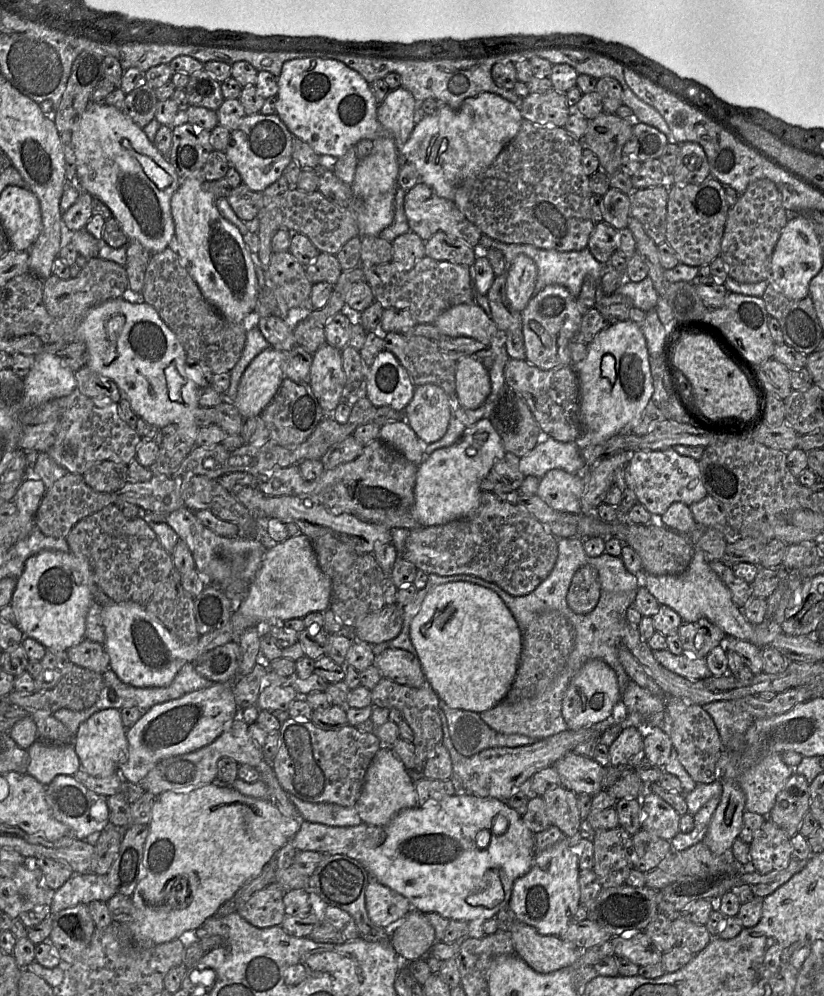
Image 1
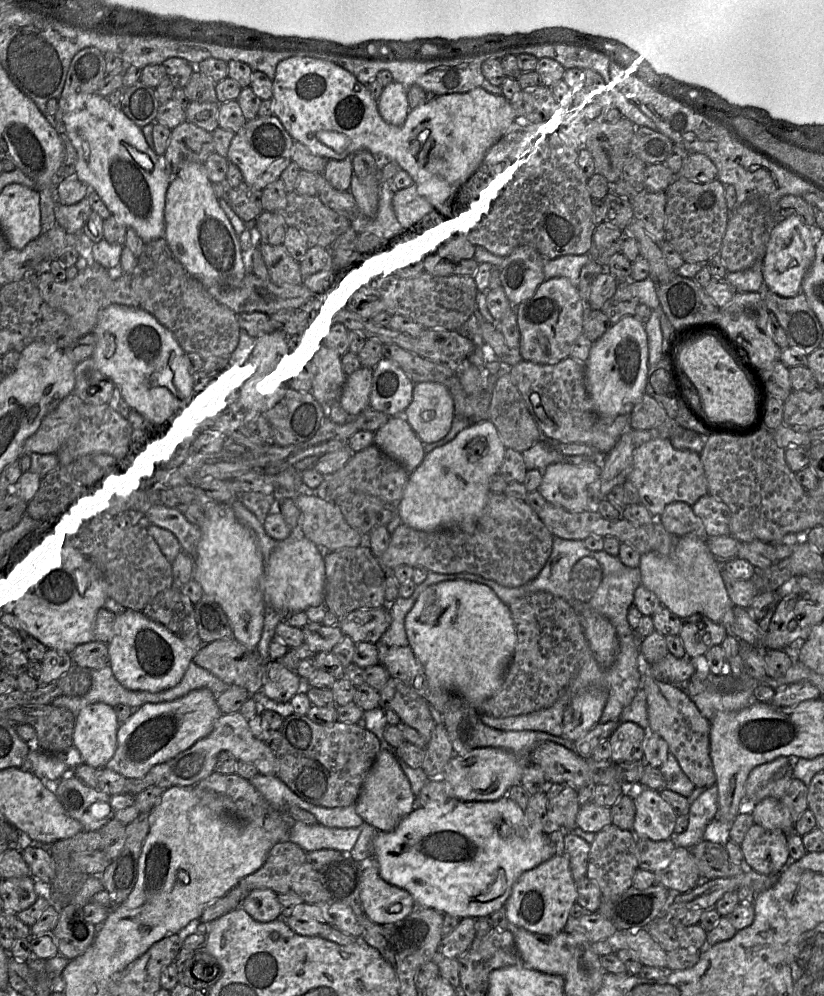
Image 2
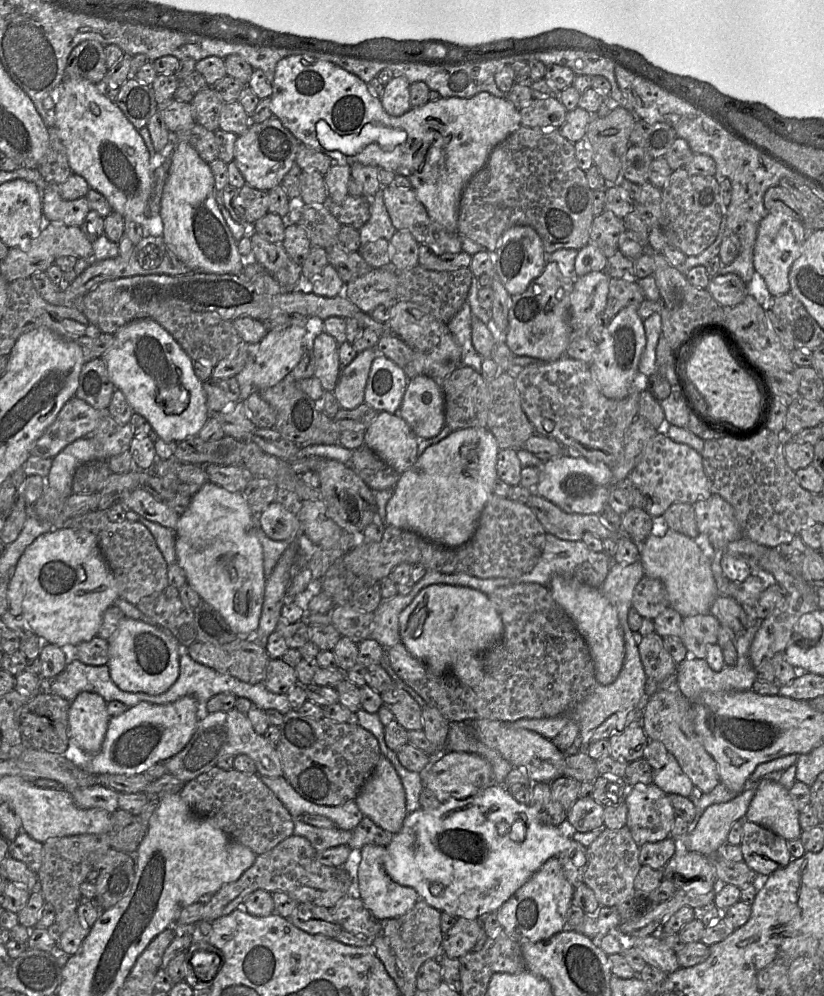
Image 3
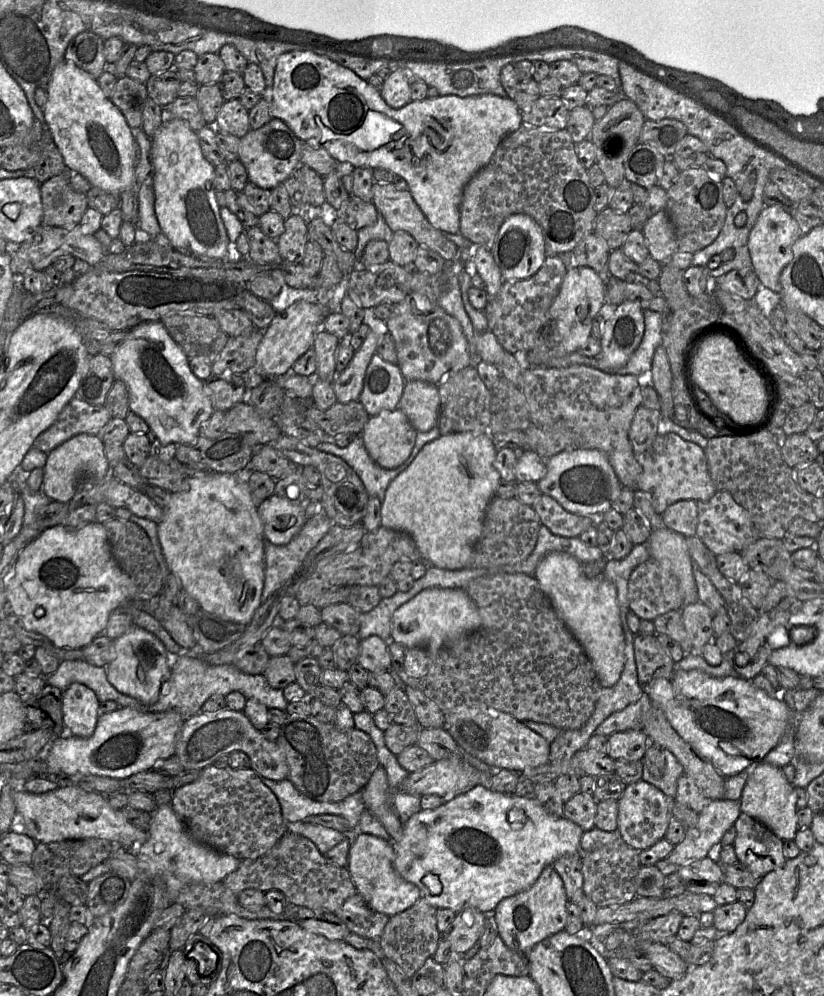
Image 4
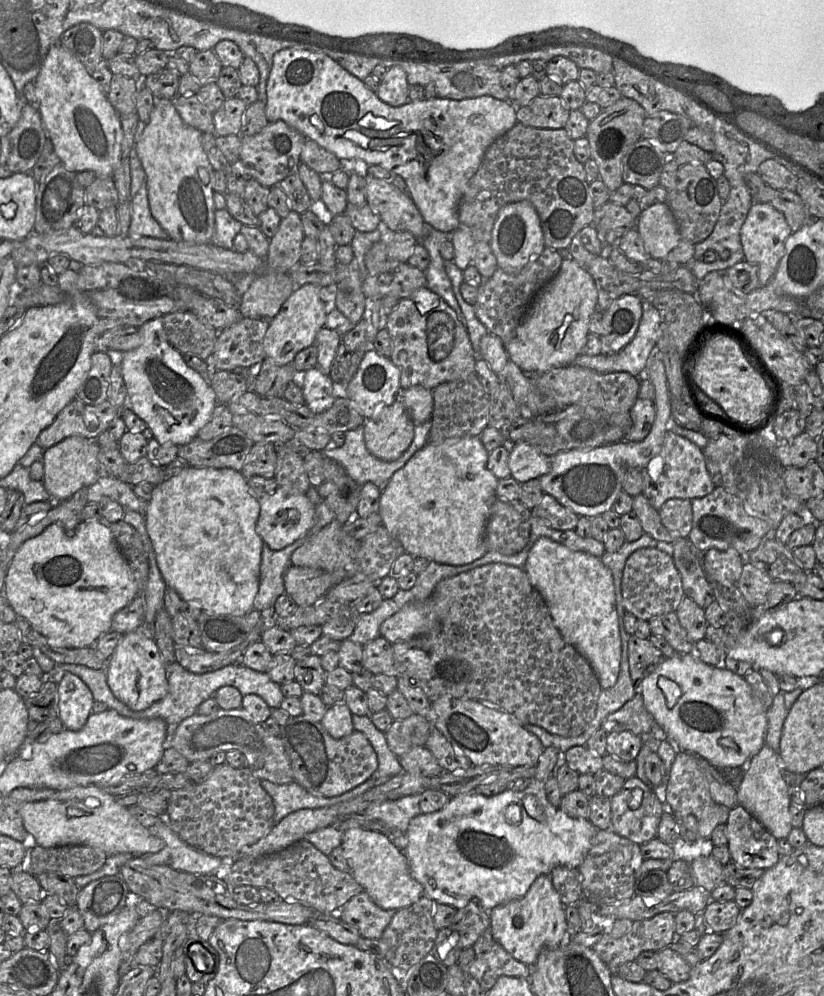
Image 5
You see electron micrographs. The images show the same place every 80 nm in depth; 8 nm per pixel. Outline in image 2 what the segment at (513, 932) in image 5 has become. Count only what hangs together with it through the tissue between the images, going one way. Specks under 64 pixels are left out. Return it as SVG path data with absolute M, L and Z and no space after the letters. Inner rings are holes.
M556 854L524 872L516 880L504 908L507 919L512 925L522 927L537 936L555 936L563 931L576 898L576 885L571 874L569 859L565 854Z

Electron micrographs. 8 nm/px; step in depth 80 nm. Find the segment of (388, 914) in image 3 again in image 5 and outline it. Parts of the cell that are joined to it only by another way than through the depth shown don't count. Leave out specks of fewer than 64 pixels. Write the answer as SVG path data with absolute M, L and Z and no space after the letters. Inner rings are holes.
M353 827L343 832L341 847L350 873L379 907L399 910L424 896L423 885L411 875L407 857L384 833Z

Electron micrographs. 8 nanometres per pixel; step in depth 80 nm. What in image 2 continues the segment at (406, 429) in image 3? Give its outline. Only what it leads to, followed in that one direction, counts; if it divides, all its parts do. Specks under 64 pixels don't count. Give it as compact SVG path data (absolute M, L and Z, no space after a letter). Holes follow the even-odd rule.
M391 416L374 432L373 443L401 463L410 473L423 461L423 442L403 416Z

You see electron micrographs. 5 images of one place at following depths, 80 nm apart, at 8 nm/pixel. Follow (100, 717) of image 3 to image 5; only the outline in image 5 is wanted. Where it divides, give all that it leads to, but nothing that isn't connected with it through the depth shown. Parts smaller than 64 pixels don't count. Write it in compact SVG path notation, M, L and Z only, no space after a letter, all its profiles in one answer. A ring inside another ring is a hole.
M65 673L57 684L58 718L71 731L80 730L92 713L94 702L86 684L76 675Z

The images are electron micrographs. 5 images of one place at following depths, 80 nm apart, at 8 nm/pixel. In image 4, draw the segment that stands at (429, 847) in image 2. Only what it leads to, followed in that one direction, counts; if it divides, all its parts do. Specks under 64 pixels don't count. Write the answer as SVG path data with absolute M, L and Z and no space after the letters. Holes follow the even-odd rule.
M479 784L467 792L456 796L452 800L445 802L437 809L420 810L419 812L413 814L404 824L402 839L397 843L393 843L395 849L393 866L396 872L403 879L418 886L421 891L421 897L437 909L449 908L457 913L466 907L474 907L485 915L493 915L493 910L502 899L513 896L530 888L536 882L546 866L552 865L555 860L565 854L581 853L580 840L583 833L584 831L579 825L564 816L557 817L549 814L534 797L534 795L521 797L515 795L514 793L500 793L490 790L485 785ZM427 875L436 875L439 878L442 884L442 891L439 895L432 895L422 881Z

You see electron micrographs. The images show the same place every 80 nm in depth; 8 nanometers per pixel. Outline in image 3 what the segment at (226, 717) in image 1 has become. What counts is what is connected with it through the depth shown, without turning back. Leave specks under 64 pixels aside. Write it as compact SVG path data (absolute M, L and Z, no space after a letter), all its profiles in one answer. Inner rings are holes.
M191 696L166 705L141 702L128 708L123 714L110 718L101 750L96 754L86 755L83 770L92 775L143 774L157 763L164 763L183 750L199 722L198 711L198 702Z

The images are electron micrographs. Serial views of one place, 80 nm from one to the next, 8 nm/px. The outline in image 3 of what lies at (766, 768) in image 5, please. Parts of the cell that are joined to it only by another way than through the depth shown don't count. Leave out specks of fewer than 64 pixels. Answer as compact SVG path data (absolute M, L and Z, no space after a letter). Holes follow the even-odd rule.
M775 780L759 781L745 818L767 827L786 840L797 839L802 832L799 811L789 790Z

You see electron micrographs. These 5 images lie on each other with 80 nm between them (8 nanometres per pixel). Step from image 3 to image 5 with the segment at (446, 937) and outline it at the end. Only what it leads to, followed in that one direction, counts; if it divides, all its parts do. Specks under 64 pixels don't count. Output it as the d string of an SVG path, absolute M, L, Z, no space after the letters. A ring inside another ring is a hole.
M471 901L458 909L453 922L448 927L459 935L459 951L472 947L482 933L490 928L489 911L482 908L478 901Z

